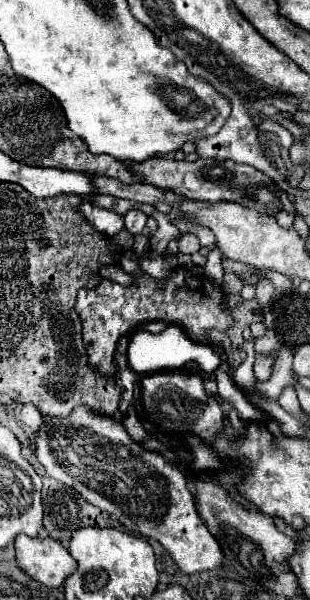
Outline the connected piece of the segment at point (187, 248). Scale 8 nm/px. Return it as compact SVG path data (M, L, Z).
M184 233L180 239L178 239L178 249L182 253L196 253L200 249L200 243L198 243L198 237L194 233Z

